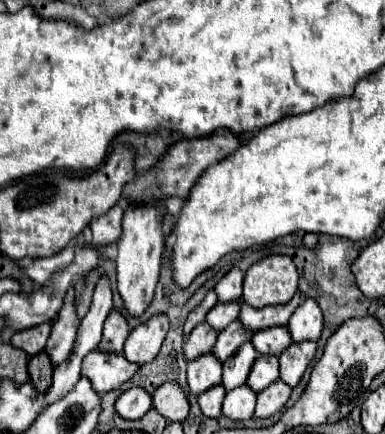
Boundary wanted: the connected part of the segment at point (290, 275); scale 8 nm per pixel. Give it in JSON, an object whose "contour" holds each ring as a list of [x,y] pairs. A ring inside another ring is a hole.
{"contour":[[[270,255],[256,261],[244,275],[242,299],[250,307],[282,305],[292,299],[298,289],[298,269],[286,255]]]}

